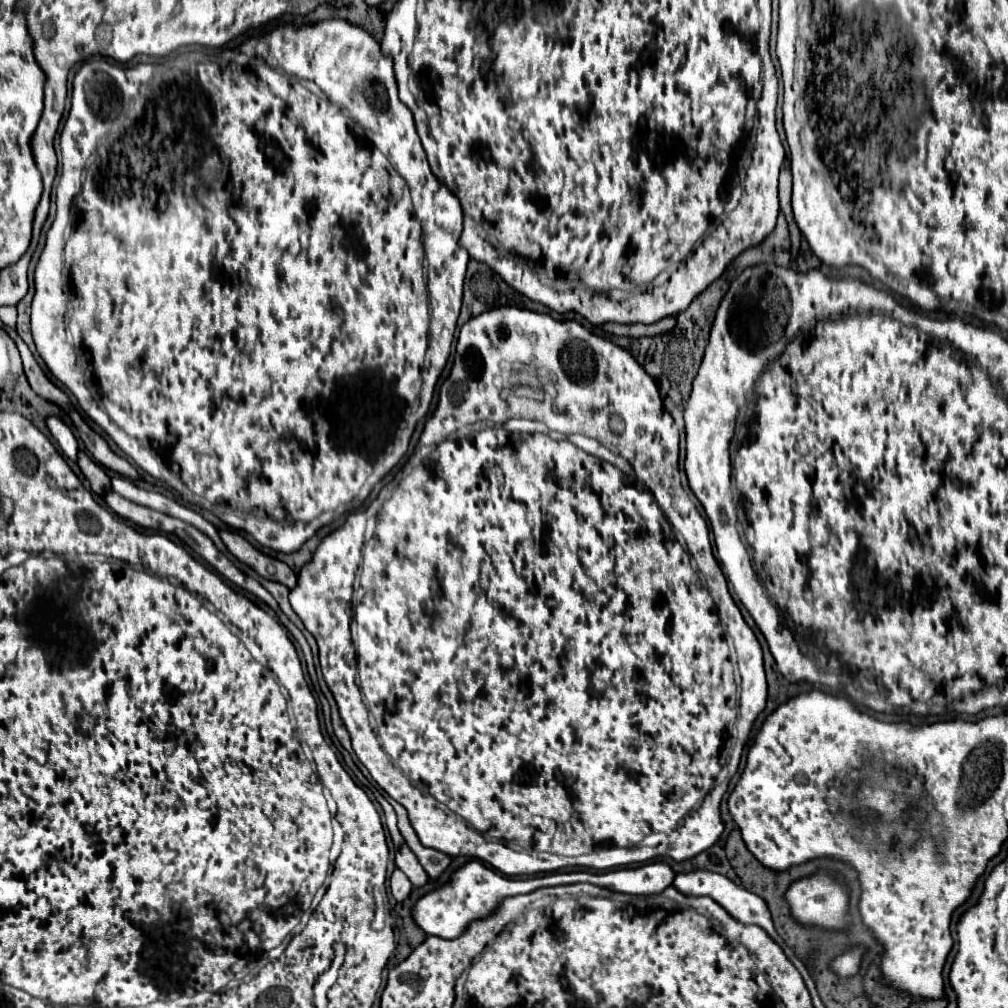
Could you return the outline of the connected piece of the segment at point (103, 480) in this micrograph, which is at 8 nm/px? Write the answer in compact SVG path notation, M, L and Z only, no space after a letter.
M79 452L77 464L79 464L81 472L85 474L85 478L89 480L89 484L91 484L91 488L93 488L95 494L105 496L107 492L111 492L111 478L109 478L107 472L105 472L99 464L95 464L85 452Z

